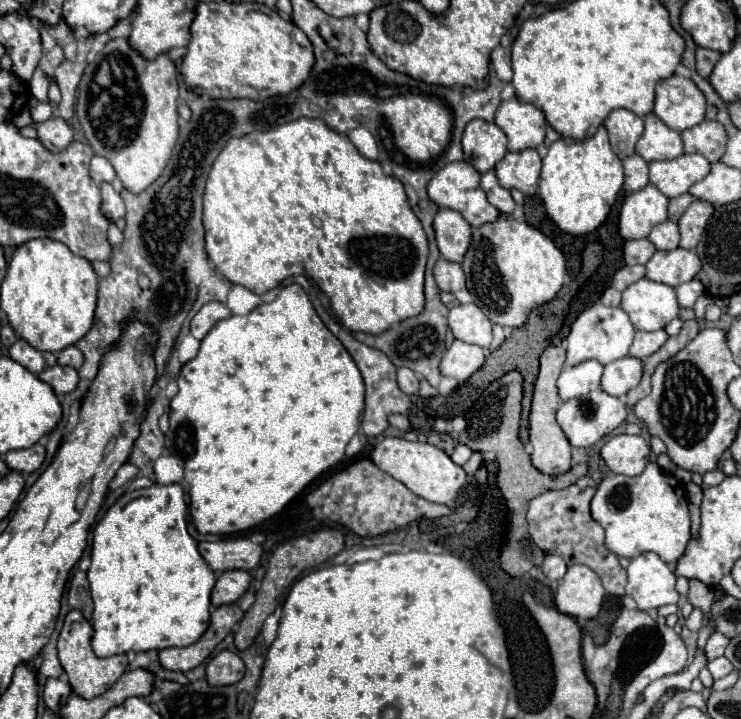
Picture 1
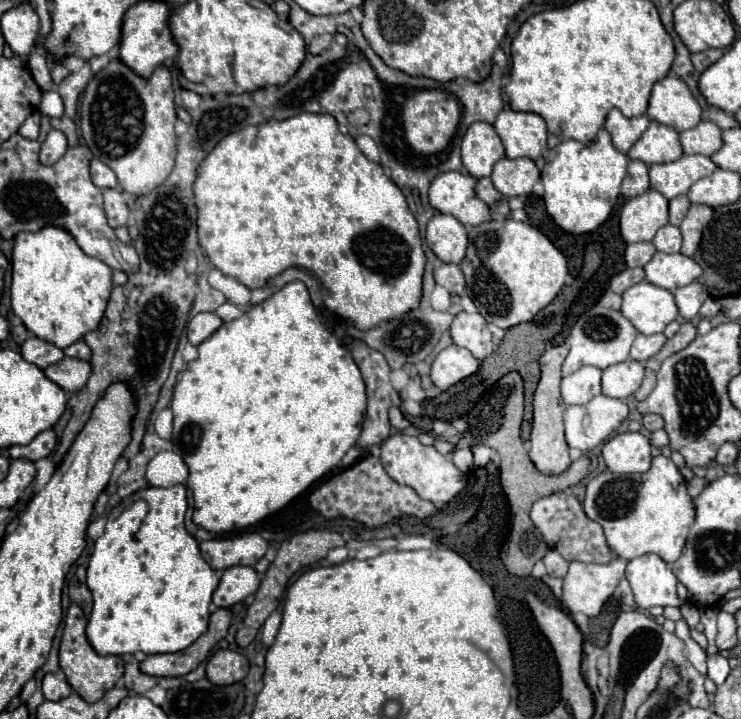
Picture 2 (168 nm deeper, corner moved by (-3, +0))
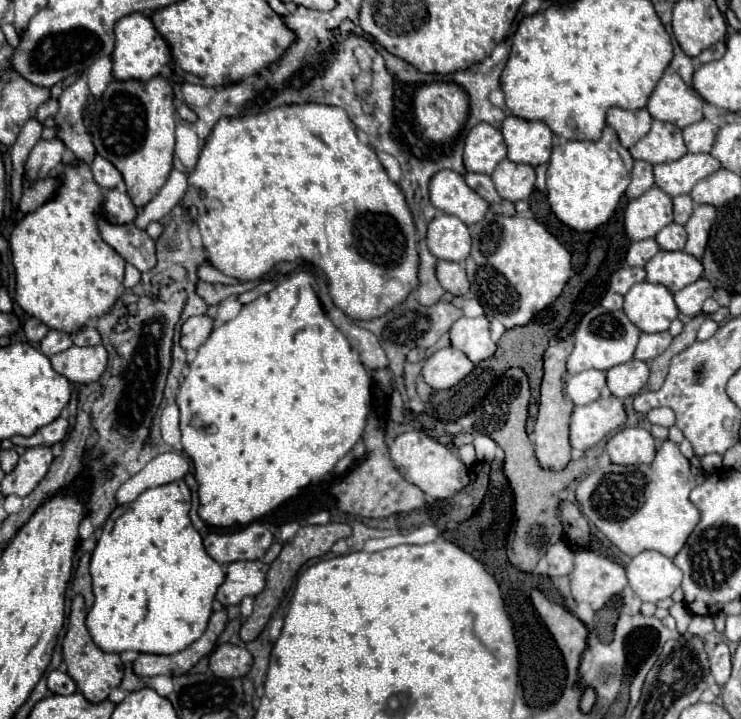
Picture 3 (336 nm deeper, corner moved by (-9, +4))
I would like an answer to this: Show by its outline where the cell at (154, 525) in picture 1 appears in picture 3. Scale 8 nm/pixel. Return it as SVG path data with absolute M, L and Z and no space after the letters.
M184 480L170 482L142 492L114 520L112 530L104 530L90 560L94 606L86 616L86 628L104 652L146 652L146 654L176 654L196 642L212 614L212 602L218 586L225 580L222 566L212 560L202 544L202 535L194 530L190 518L190 490Z

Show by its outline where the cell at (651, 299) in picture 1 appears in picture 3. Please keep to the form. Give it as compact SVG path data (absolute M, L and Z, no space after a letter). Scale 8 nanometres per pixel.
M644 280L634 284L624 296L624 314L642 332L664 332L678 318L678 308L666 286Z

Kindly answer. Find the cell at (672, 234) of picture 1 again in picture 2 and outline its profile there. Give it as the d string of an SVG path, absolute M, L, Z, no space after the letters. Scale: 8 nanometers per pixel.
M666 224L662 226L652 244L656 246L656 250L660 252L666 252L666 254L672 254L672 252L680 252L680 246L682 246L682 234L680 234L680 228L672 226L672 224Z

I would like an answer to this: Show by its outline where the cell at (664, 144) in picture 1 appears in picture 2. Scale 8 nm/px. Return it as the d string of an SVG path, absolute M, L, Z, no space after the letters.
M650 122L648 130L642 134L642 138L628 150L628 158L642 160L644 164L664 164L674 162L682 156L682 146L678 140L678 132L670 126Z

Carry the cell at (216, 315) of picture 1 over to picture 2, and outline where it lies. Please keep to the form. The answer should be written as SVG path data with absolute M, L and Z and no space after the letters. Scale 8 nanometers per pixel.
M202 312L202 314L196 314L190 324L188 324L188 340L192 344L200 344L204 342L208 336L212 336L220 326L222 326L222 318L218 318L214 312Z

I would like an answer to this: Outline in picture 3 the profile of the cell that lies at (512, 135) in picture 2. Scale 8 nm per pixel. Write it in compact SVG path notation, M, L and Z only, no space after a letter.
M506 116L502 136L508 146L508 160L516 164L546 164L552 152L552 132L544 122L530 122Z

